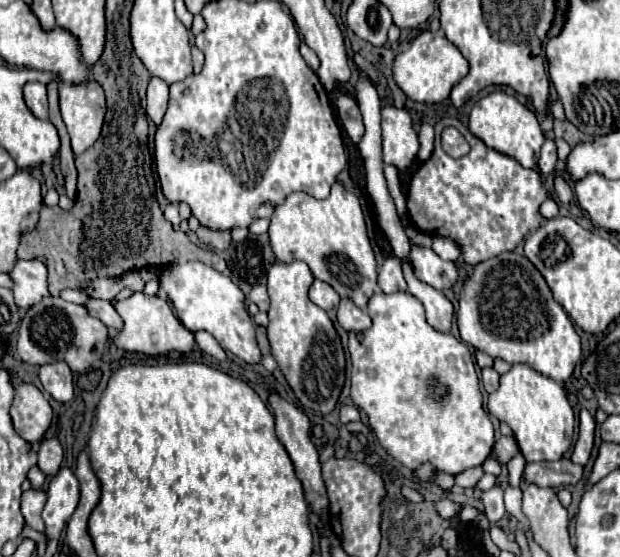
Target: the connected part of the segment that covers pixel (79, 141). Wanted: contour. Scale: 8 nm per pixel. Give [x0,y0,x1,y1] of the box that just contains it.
[59,81,105,155]

